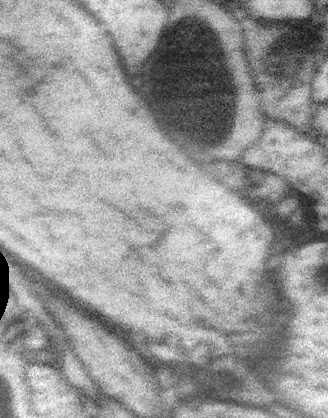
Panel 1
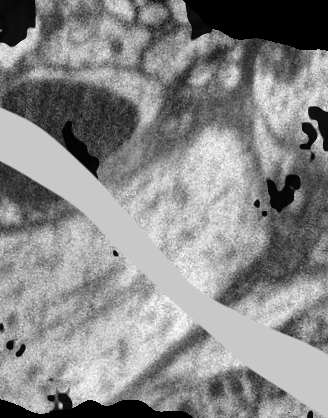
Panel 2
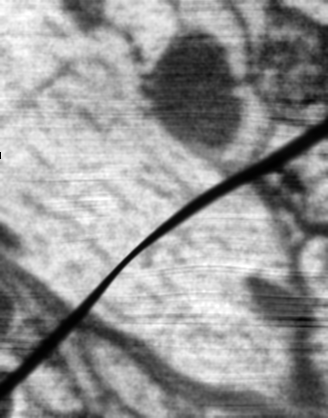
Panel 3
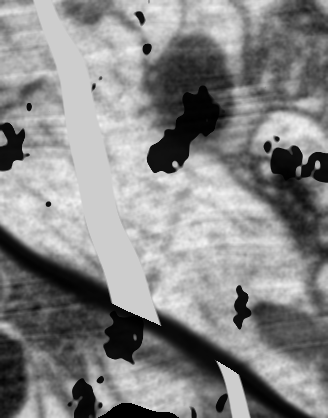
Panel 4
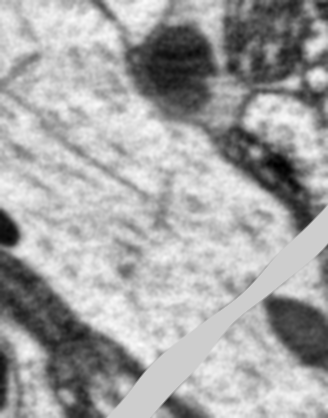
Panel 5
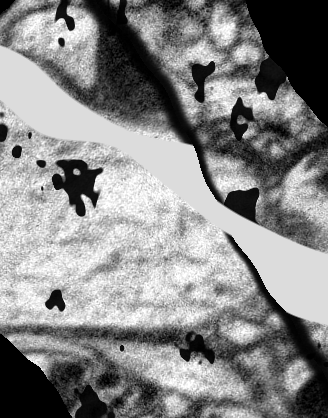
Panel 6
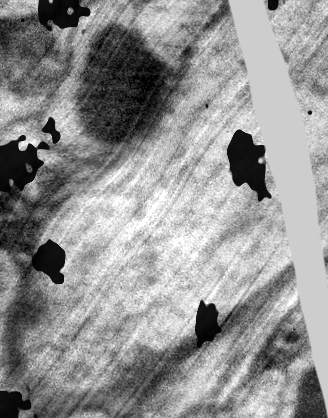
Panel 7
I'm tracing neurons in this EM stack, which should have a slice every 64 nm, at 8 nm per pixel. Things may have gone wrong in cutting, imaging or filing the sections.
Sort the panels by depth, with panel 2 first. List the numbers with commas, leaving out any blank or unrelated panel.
2, 6, 1, 7, 3, 4, 5

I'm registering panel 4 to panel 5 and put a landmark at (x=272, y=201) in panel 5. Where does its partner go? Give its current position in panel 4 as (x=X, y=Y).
(x=281, y=218)

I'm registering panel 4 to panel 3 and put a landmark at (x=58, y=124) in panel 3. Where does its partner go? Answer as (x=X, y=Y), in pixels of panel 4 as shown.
(x=29, y=139)

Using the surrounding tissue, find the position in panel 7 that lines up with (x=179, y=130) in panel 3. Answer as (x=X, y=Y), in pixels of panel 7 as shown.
(x=145, y=124)

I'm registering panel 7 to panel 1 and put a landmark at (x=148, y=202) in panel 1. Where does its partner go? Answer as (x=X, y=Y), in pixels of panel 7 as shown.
(x=163, y=206)

